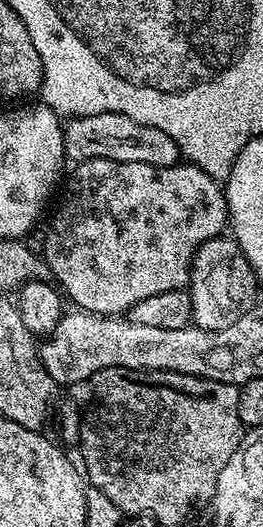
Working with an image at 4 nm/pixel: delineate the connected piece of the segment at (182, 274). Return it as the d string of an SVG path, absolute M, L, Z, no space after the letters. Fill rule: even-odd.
M84 160L77 165L78 168L70 176L66 184L66 193L50 220L50 225L44 228L41 255L52 277L53 283L64 293L65 299L70 300L75 309L84 312L95 312L101 316L121 316L129 313L130 308L141 302L144 298L152 298L152 294L164 294L164 290L186 288L190 283L190 264L194 260L194 251L204 242L223 235L228 228L226 215L226 194L223 185L213 180L204 170L200 170L189 162L179 162L161 168L148 166L144 162L116 162L115 160Z

